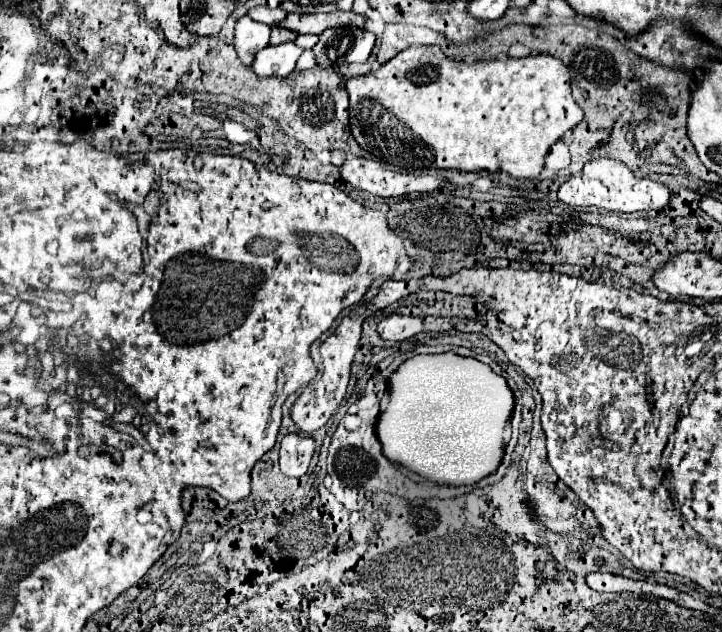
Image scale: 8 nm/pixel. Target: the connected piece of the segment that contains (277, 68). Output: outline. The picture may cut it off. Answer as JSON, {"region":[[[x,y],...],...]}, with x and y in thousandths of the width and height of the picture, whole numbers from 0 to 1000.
{"region":[[[389,68],[381,74],[373,71],[353,87],[348,109],[356,122],[395,122],[409,109],[417,84],[420,78],[414,78],[409,68]]]}

